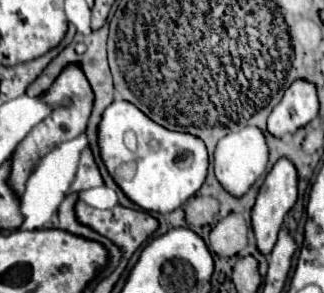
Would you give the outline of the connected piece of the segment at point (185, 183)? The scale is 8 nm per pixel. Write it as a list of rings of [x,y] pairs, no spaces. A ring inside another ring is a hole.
[[[114,101],[102,113],[98,149],[110,177],[144,211],[170,213],[178,209],[202,187],[208,173],[208,153],[198,137],[164,129],[128,101]],[[152,141],[158,143],[156,149],[150,145]]]

